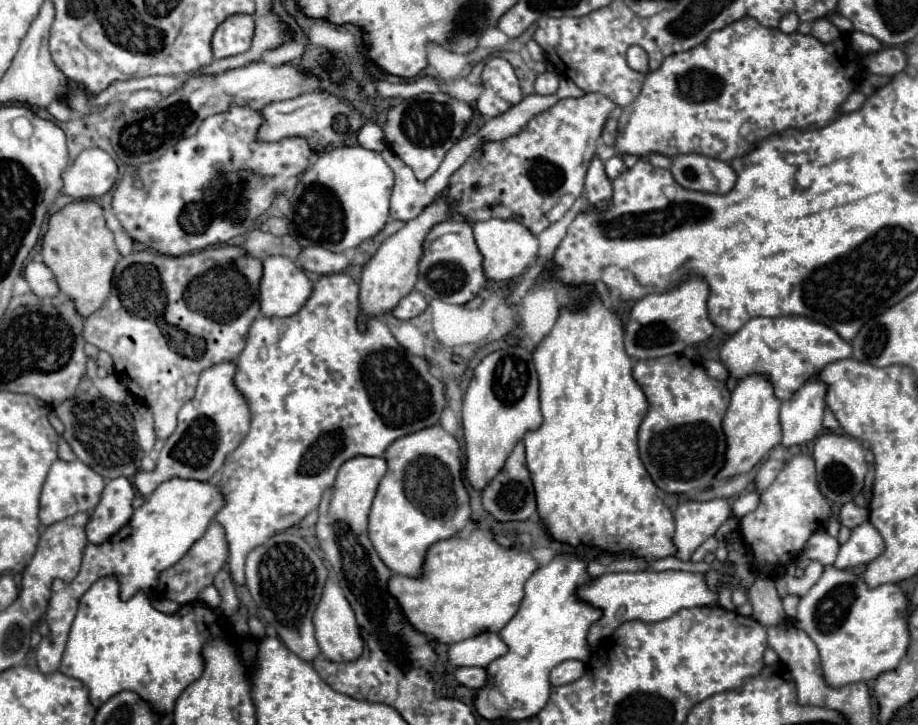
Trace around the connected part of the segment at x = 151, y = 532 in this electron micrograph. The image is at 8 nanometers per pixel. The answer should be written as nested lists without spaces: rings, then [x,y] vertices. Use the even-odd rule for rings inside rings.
[[[170,479],[162,483],[142,507],[134,509],[130,521],[100,545],[88,543],[82,553],[82,565],[70,583],[56,579],[52,583],[52,597],[46,611],[46,623],[50,623],[50,635],[42,637],[36,649],[36,663],[42,673],[54,673],[60,667],[64,645],[74,621],[80,597],[100,579],[116,577],[120,583],[120,599],[128,601],[136,593],[154,597],[158,575],[178,563],[186,551],[204,535],[208,523],[222,509],[224,497],[212,483],[200,483],[194,479]]]

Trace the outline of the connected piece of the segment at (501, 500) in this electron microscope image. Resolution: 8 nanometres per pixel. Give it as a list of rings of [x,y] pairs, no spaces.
[[[522,441],[514,447],[514,451],[506,459],[500,473],[482,491],[482,503],[484,503],[484,509],[488,513],[492,513],[498,521],[522,521],[522,519],[528,519],[532,513],[536,513],[536,495],[534,495],[530,473],[526,469],[526,457],[524,457],[524,443]]]

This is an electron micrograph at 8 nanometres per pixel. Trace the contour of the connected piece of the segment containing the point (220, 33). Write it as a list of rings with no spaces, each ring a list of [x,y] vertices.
[[[252,15],[228,17],[214,33],[214,39],[212,39],[214,57],[222,59],[222,57],[232,57],[248,51],[252,33],[254,33]]]

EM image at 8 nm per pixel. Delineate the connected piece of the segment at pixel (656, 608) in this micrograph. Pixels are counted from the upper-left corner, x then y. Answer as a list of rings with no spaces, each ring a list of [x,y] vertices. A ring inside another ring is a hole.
[[[638,571],[638,573],[606,573],[596,577],[590,585],[578,589],[580,599],[590,601],[594,607],[602,609],[604,615],[588,631],[590,647],[596,647],[602,639],[610,637],[614,629],[620,627],[620,607],[622,623],[640,619],[640,621],[662,621],[672,617],[680,609],[706,607],[718,603],[718,589],[710,589],[706,575],[688,573],[688,571]]]

